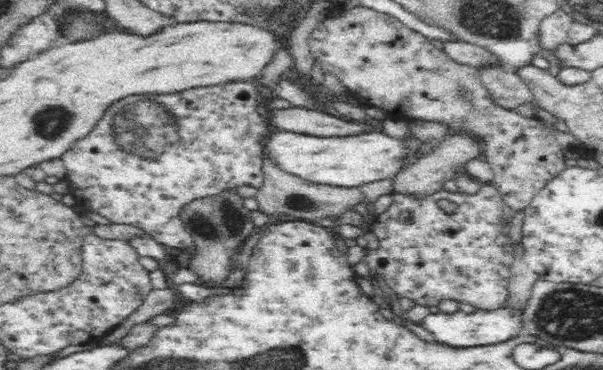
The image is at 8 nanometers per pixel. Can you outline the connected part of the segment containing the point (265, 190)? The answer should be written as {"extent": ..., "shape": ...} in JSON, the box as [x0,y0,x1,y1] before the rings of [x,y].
{"extent":[254,132,364,222],"shape":[[[269,132],[262,133],[258,144],[260,144],[262,158],[262,171],[264,181],[258,188],[254,197],[257,199],[259,211],[268,216],[284,214],[295,217],[298,220],[313,222],[322,217],[340,217],[346,209],[351,209],[364,201],[363,193],[358,187],[334,187],[333,185],[322,185],[306,181],[297,175],[284,171],[267,153],[267,141]]]}

